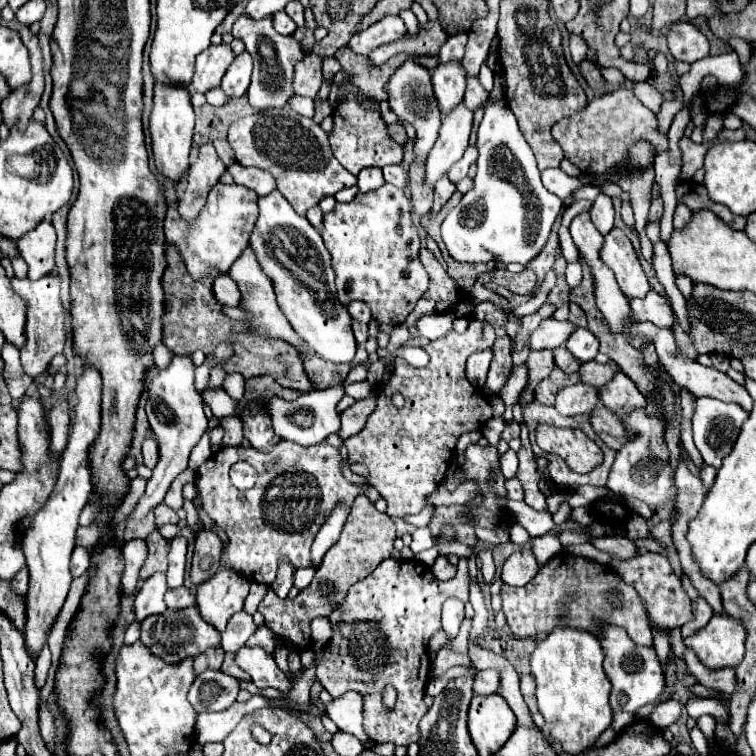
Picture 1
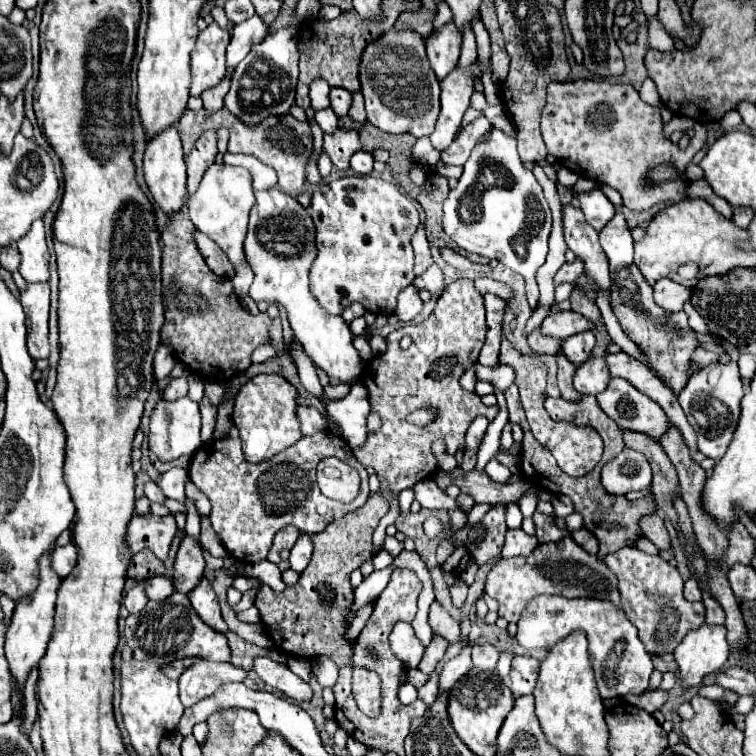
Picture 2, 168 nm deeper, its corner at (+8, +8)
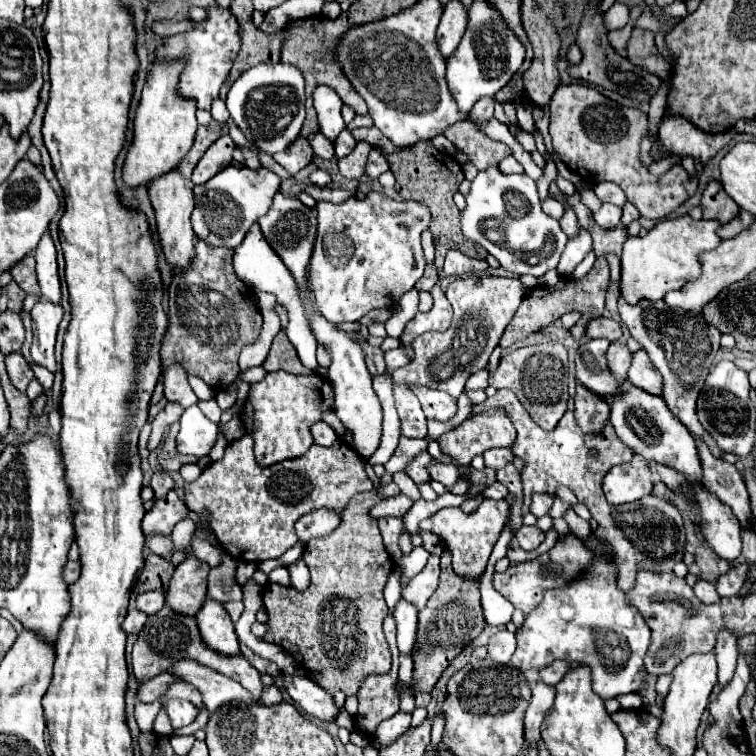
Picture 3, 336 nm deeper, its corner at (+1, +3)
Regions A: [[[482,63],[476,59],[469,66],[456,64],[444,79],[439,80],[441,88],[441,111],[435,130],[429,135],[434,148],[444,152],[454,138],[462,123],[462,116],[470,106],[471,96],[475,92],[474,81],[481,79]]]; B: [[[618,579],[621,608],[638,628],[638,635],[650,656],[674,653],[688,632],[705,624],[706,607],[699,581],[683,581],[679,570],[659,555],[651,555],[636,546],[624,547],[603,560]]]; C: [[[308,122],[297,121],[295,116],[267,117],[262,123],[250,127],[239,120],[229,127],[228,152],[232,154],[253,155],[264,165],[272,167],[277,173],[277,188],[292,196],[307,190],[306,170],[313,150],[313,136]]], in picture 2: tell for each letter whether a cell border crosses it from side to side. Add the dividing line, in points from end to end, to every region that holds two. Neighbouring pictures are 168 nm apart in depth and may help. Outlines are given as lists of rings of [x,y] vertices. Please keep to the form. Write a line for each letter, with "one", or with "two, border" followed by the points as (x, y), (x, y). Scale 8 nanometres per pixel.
A: one
B: two, border (685, 582), (682, 587), (682, 594), (688, 600), (700, 600)
C: one

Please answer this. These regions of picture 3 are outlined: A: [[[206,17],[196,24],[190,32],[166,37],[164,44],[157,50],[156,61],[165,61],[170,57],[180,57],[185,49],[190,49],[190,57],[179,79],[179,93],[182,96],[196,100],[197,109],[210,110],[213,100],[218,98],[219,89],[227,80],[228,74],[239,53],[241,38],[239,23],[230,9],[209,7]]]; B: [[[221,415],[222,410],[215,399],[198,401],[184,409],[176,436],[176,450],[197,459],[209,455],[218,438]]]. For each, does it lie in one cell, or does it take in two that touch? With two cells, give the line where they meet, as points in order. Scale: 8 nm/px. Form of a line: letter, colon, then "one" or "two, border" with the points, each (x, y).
A: one
B: two, border (198, 403), (197, 405), (202, 413), (208, 419), (218, 424)

